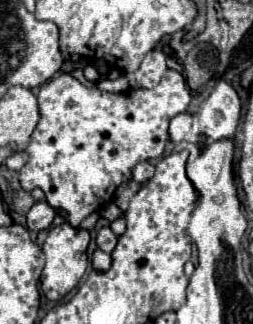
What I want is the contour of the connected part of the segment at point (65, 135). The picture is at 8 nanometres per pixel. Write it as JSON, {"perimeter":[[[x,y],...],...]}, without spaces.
{"perimeter":[[[167,70],[161,82],[151,90],[137,88],[121,94],[103,92],[95,86],[87,88],[77,78],[73,78],[71,73],[61,73],[57,78],[51,78],[37,92],[41,120],[33,130],[33,138],[27,146],[29,162],[19,170],[23,190],[31,192],[33,188],[41,188],[45,192],[47,202],[55,210],[67,212],[67,222],[77,228],[79,222],[97,208],[101,209],[101,206],[105,207],[113,202],[111,200],[117,186],[131,180],[131,170],[137,162],[147,162],[163,154],[165,142],[169,140],[167,136],[169,120],[175,114],[185,112],[191,99],[192,95],[189,94],[185,78],[175,70]]]}

